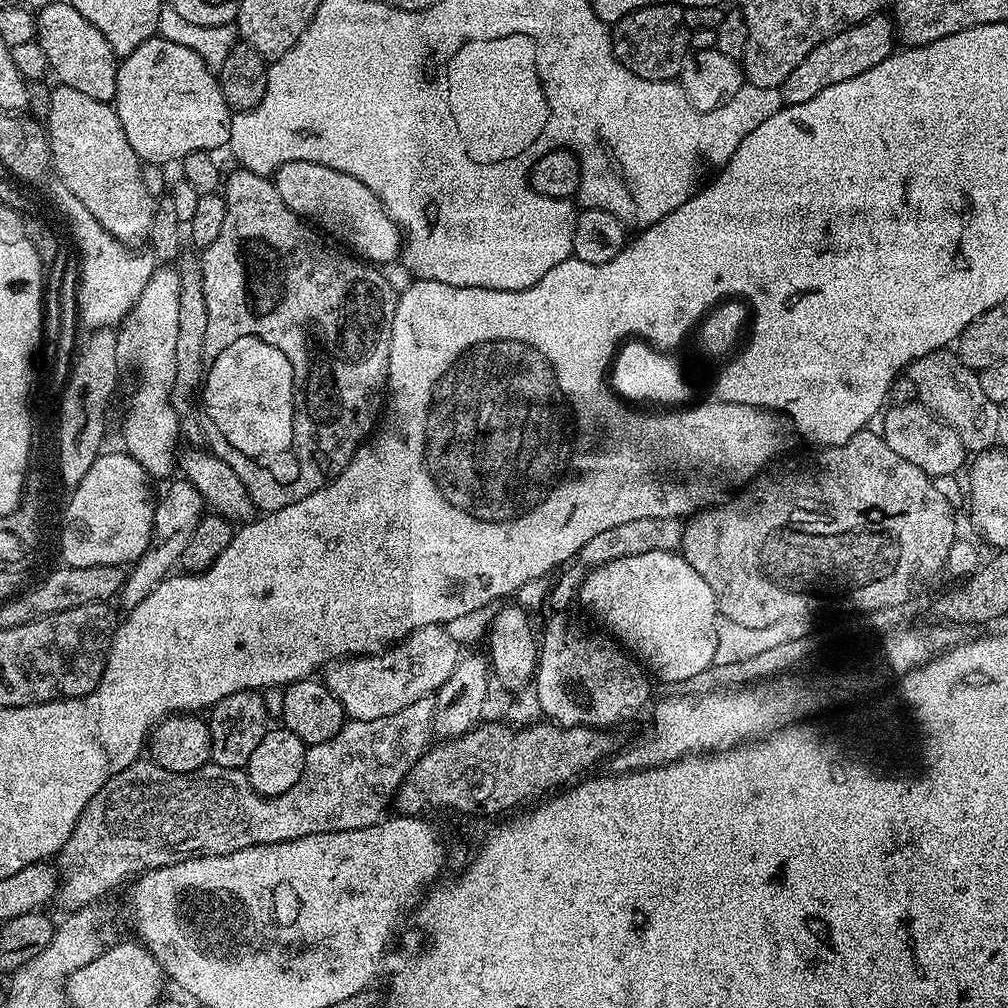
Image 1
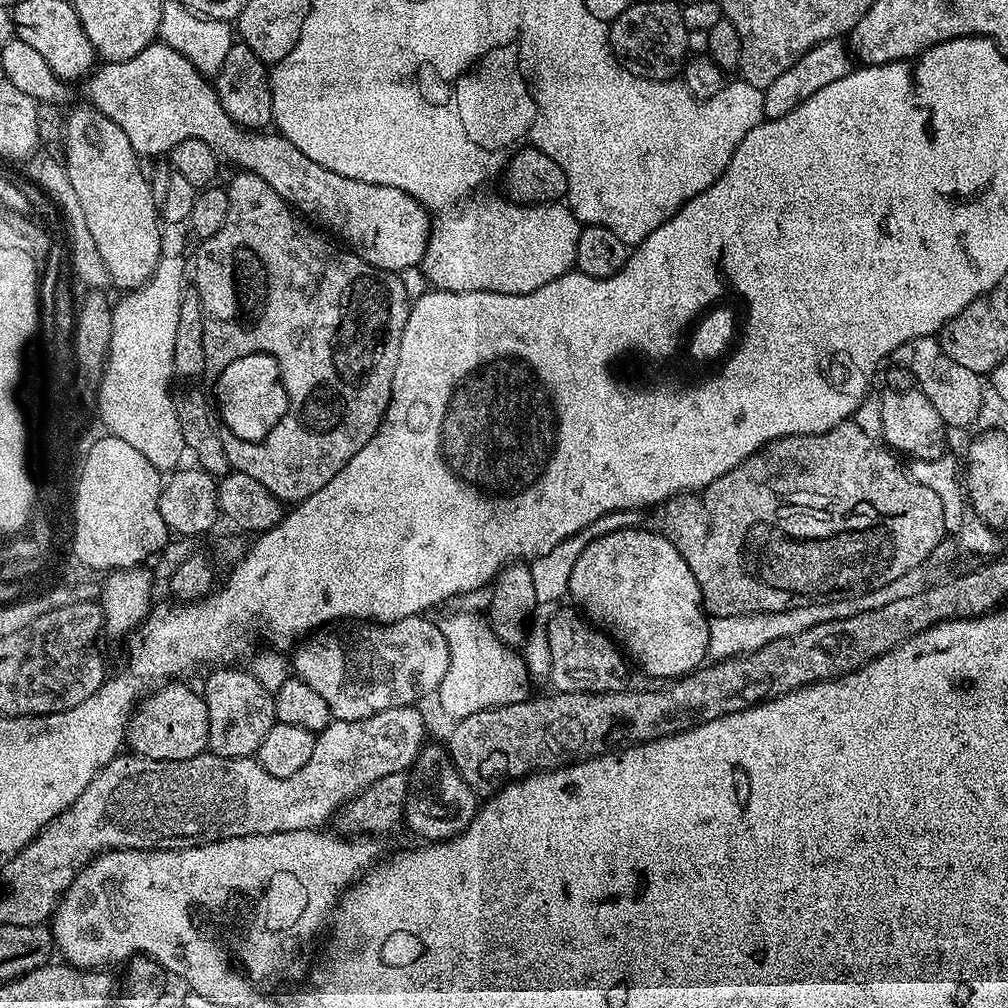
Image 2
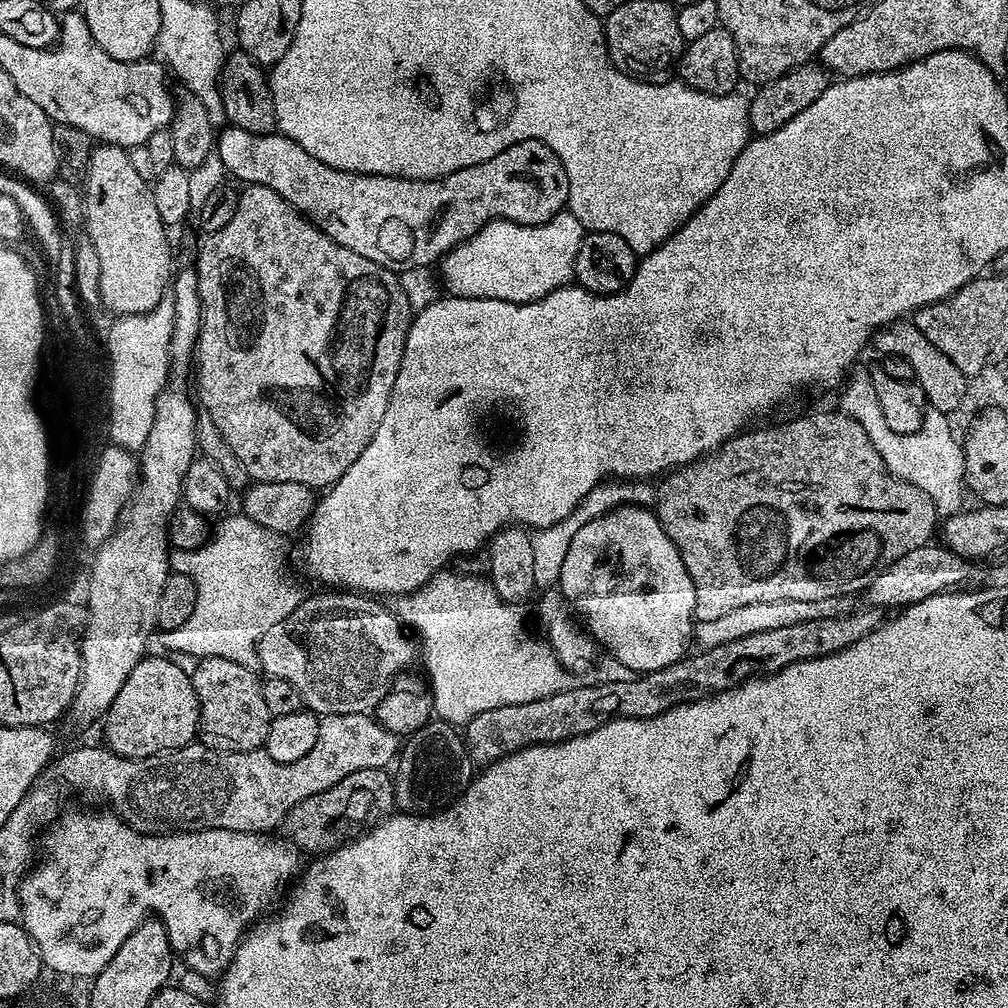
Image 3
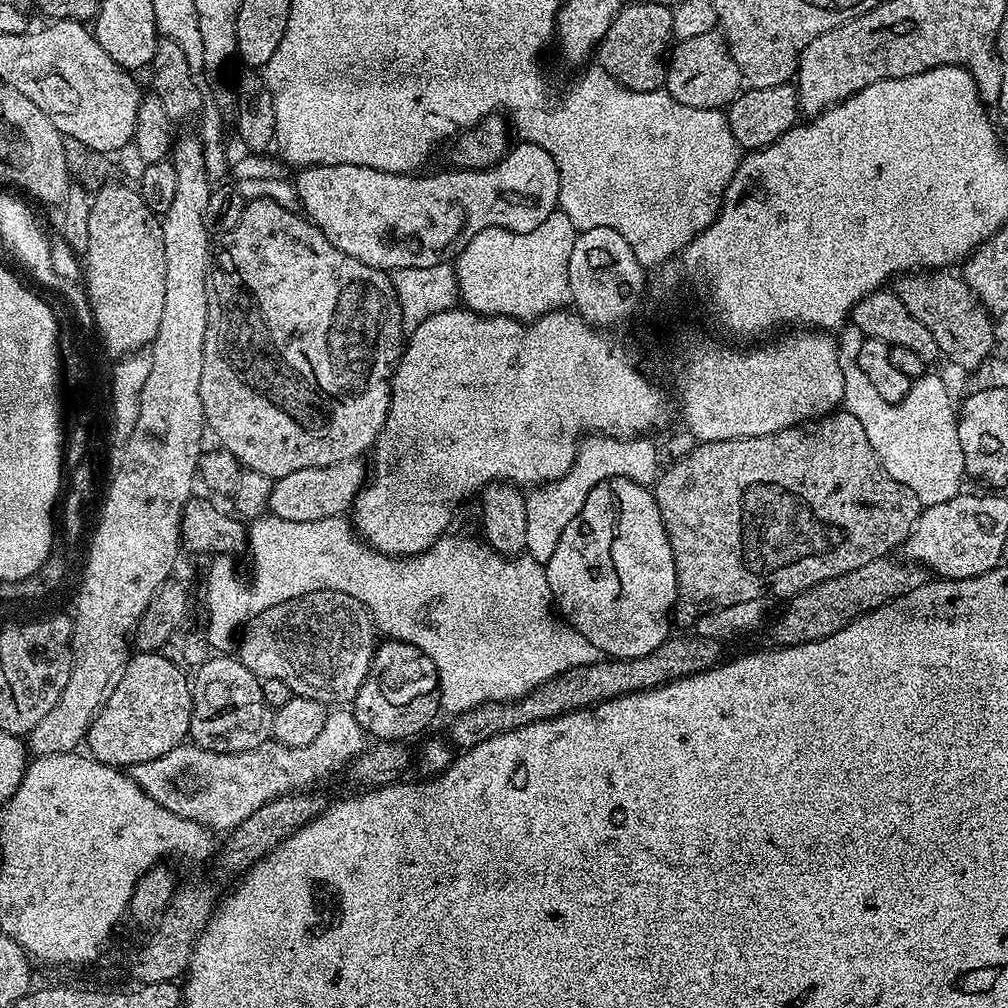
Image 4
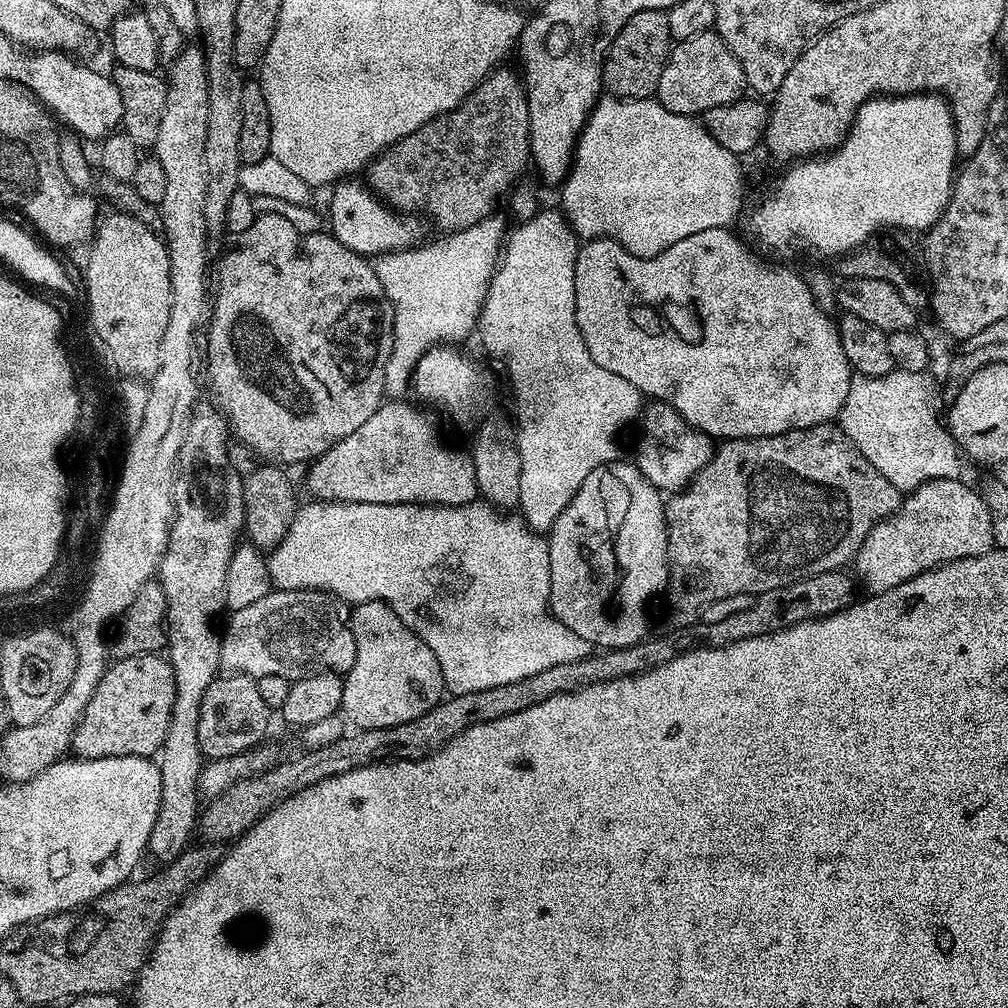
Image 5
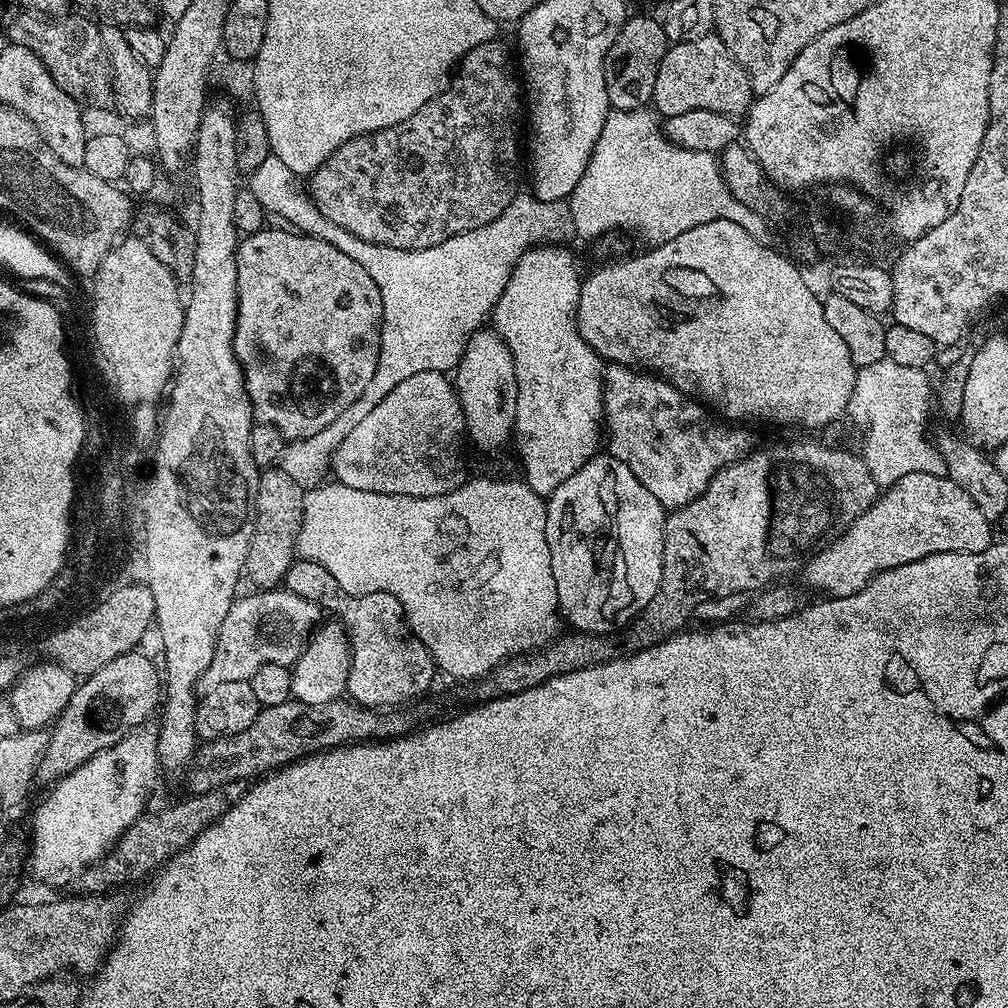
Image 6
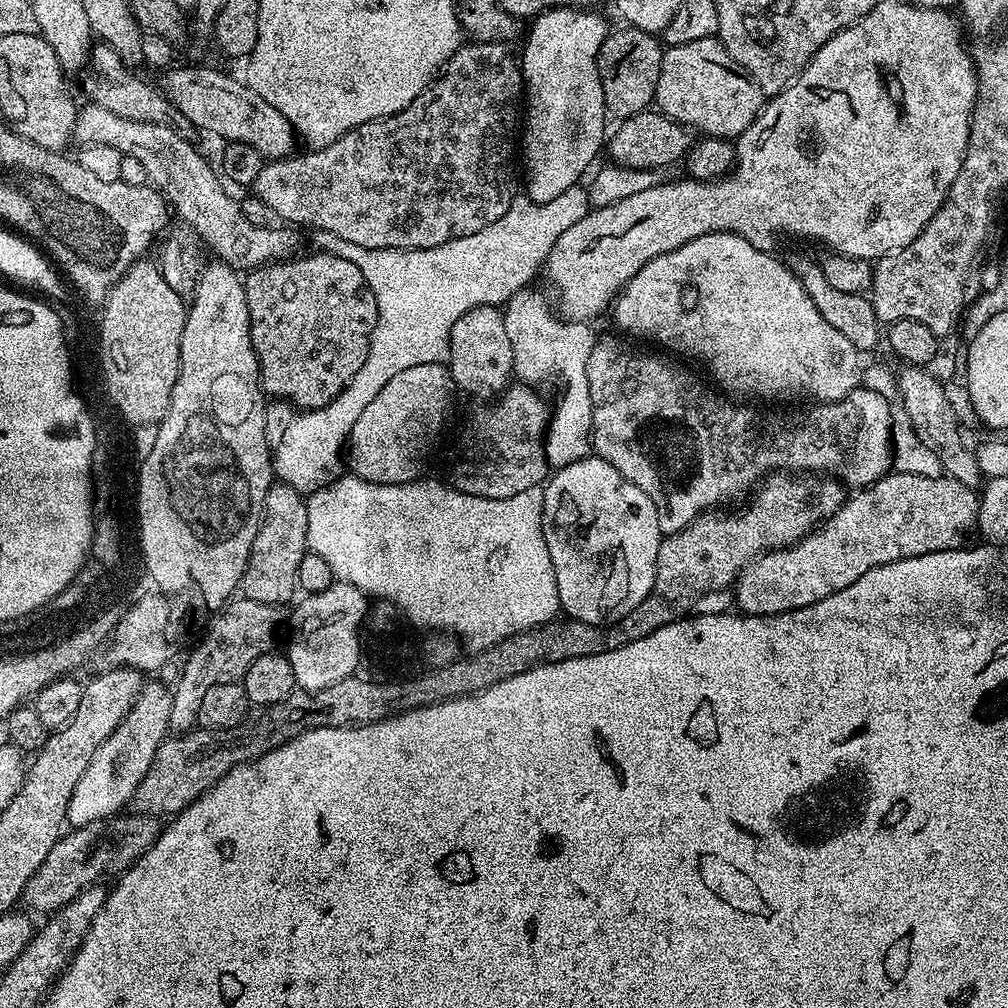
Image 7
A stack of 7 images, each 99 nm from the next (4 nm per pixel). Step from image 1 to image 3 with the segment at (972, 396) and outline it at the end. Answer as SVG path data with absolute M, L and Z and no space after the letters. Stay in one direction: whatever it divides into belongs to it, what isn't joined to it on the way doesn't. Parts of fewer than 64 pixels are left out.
M900 320L887 329L881 329L873 337L872 344L880 352L879 355L902 357L914 366L915 381L923 390L927 403L935 411L950 414L959 404L961 406L967 393L967 377L964 372L958 370L958 366L954 366L946 354L942 354L929 338L918 330L913 321Z

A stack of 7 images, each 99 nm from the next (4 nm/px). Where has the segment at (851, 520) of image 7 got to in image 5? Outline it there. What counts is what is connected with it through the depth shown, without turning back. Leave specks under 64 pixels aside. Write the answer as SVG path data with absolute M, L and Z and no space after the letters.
M963 479L931 480L914 491L907 493L900 501L900 508L893 516L879 520L866 534L862 546L856 551L854 561L854 576L861 585L868 587L869 593L885 592L918 574L937 568L939 564L949 564L962 558L974 558L991 552L992 519L990 510L986 506L983 495L975 492L968 484L963 484Z

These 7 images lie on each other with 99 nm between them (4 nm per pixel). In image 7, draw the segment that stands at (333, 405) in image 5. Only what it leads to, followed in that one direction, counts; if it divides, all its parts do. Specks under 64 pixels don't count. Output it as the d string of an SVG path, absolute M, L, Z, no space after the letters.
M316 250L313 256L297 255L291 260L281 260L274 264L263 264L261 268L253 268L247 273L244 280L244 293L246 294L246 306L250 314L250 338L258 358L260 367L260 387L264 389L269 397L277 400L287 400L296 410L307 410L309 408L321 408L330 403L342 390L348 388L348 384L362 370L362 362L366 362L366 354L372 345L374 326L378 322L378 306L374 302L374 294L362 278L362 270L354 266L354 262L346 262L346 258L333 256L331 252Z

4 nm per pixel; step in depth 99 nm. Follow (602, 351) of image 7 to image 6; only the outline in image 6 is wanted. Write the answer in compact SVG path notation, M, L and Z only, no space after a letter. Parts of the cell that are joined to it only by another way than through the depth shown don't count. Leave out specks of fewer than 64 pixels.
M609 363L605 367L602 428L606 433L607 455L618 458L622 466L630 466L634 478L638 478L638 482L642 482L642 486L646 486L646 490L658 498L665 510L675 510L694 502L694 498L706 490L709 482L727 464L741 460L754 448L751 438L740 429L743 427L721 422L699 399L679 392L673 384L655 374L627 364Z

